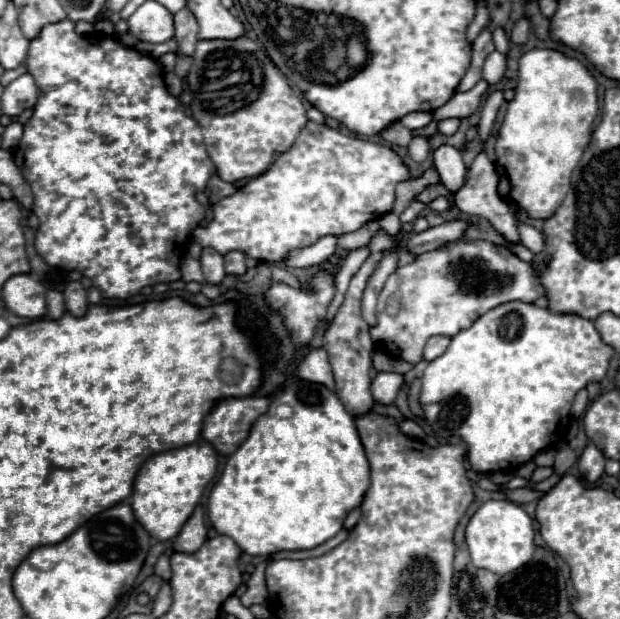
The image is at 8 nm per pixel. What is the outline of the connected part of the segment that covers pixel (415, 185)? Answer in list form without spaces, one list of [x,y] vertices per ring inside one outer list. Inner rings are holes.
[[[426,169],[422,175],[418,177],[410,177],[402,183],[396,185],[396,205],[394,205],[394,213],[400,215],[416,197],[420,191],[424,191],[426,187],[432,187],[436,185],[438,179],[436,179],[436,169]]]

